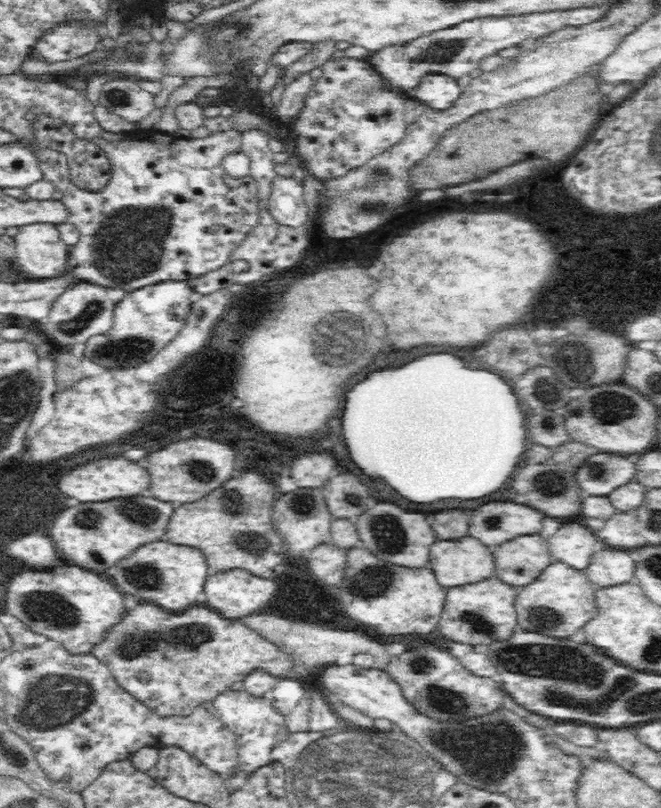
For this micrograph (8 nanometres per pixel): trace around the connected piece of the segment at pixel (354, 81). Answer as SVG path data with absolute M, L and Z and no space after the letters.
M340 57L336 60L328 60L321 68L323 73L313 80L311 91L304 100L302 114L289 128L295 136L292 148L297 160L306 172L322 181L346 176L352 170L364 166L376 155L383 153L388 147L402 142L411 124L404 119L407 96L386 89L379 74L373 72L366 59Z

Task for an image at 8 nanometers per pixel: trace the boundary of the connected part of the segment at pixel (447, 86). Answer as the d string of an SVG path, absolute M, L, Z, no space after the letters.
M432 73L422 78L419 88L412 91L409 97L418 98L424 102L424 107L442 112L453 108L454 102L462 96L463 90L458 86L456 79Z

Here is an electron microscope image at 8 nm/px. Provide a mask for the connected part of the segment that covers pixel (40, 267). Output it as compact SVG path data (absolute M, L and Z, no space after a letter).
M29 224L19 227L13 238L16 243L15 269L20 279L38 281L66 272L70 247L59 237L57 225Z

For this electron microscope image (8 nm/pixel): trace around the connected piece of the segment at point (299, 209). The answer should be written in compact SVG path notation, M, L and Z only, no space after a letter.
M277 175L268 198L268 210L280 224L292 228L304 226L308 206L304 201L302 185L293 176Z

